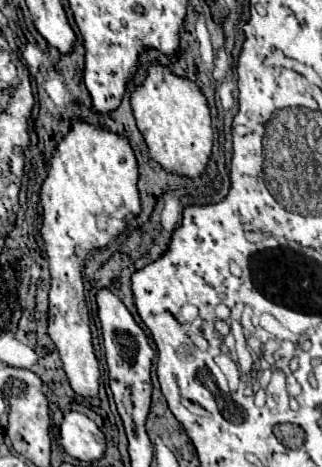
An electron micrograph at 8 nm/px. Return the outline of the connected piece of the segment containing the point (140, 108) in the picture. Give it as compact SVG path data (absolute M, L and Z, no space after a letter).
M152 60L144 82L130 92L130 106L152 158L162 168L186 176L204 172L212 152L212 124L206 96L194 80L172 72L160 60Z

